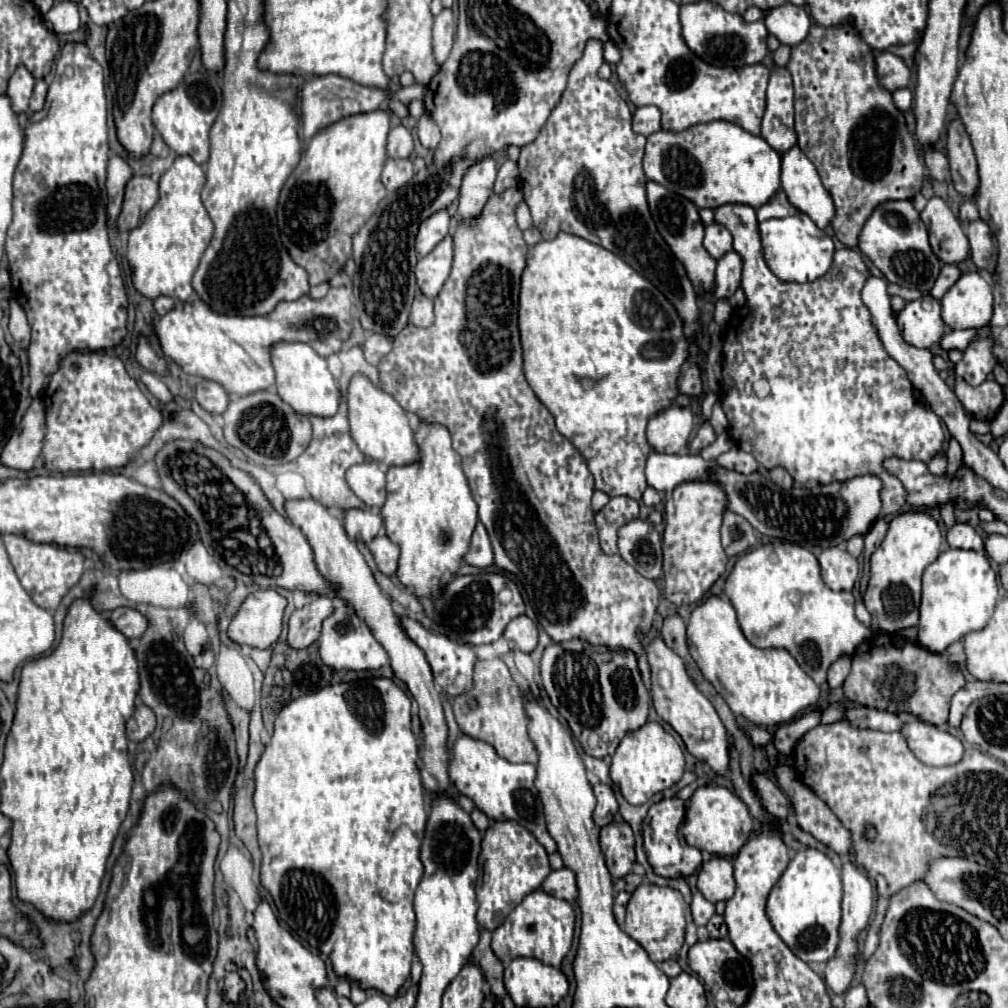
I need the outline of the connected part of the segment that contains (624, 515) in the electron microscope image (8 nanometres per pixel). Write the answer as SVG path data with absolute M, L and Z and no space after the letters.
M611 497L609 503L595 513L595 523L599 531L601 549L607 555L617 553L617 533L623 525L639 517L639 503L631 497Z

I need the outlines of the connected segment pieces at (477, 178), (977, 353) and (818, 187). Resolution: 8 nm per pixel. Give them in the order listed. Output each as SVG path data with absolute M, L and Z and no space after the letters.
M491 155L483 157L481 161L477 161L477 165L471 165L465 171L459 193L459 219L471 221L481 213L489 195L493 193L495 173L497 173L497 165Z
M989 325L979 329L977 337L963 351L963 363L965 363L963 379L969 385L981 385L993 371L997 361L993 357L993 335Z
M795 145L781 155L781 187L789 201L807 213L821 229L829 225L835 215L833 201L813 167L813 163Z

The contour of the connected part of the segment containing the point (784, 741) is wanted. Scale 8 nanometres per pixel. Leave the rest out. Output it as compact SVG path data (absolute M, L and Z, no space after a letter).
M809 711L809 713L805 713L803 717L799 717L797 721L781 725L781 727L777 729L777 733L773 735L775 747L777 747L783 755L791 755L793 749L795 749L795 745L797 745L797 741L799 741L809 729L813 729L813 727L819 725L819 717L821 717L821 713Z

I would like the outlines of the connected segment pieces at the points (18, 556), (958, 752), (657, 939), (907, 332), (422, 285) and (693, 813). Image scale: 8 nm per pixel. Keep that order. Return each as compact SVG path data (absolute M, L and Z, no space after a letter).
M3 535L3 543L7 547L9 559L15 567L15 573L23 585L23 589L31 595L31 599L47 611L55 611L61 599L69 593L71 587L75 587L83 573L83 555L79 551L65 551L55 549L53 545L43 543L31 543L25 537L19 535Z
M907 721L901 727L901 735L905 737L909 749L913 749L915 757L925 765L955 765L961 761L965 751L961 739L923 721Z
M641 883L627 905L627 919L625 919L625 933L635 939L651 957L653 963L663 963L667 959L675 959L679 949L683 947L687 921L685 918L686 904L683 895L671 887L657 887L651 883Z
M931 295L905 303L897 315L897 323L901 323L903 339L919 349L929 349L939 343L945 331L939 301Z
M449 235L429 255L419 257L415 275L417 275L417 285L421 293L425 293L425 297L429 299L437 297L445 279L449 277L451 261L453 261L453 241Z
M705 785L699 787L689 799L683 837L691 847L697 847L699 851L707 851L713 855L737 855L737 851L747 843L751 827L753 819L747 811L747 805L737 795L733 795L727 787Z

